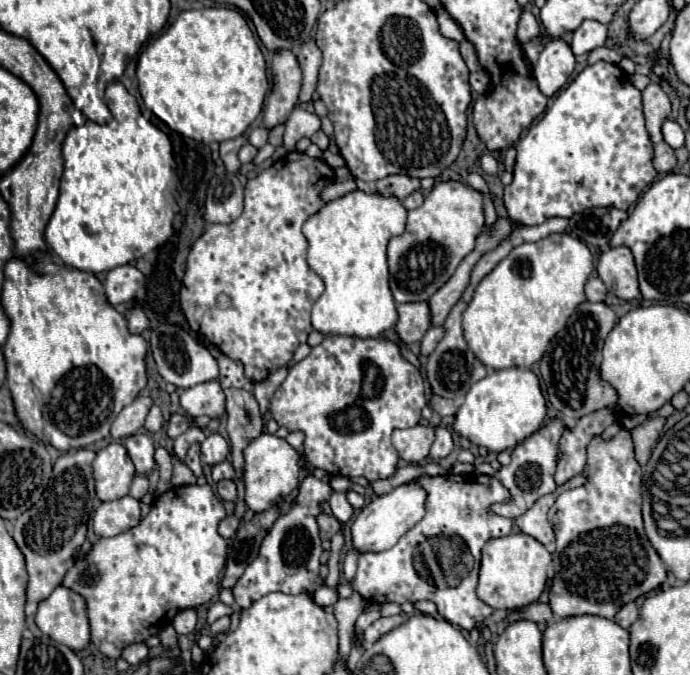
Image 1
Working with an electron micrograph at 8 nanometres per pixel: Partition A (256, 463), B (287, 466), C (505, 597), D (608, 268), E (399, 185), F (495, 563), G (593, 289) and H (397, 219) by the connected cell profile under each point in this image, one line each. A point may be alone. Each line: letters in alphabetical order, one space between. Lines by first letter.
A B
C F
D
E
G
H

